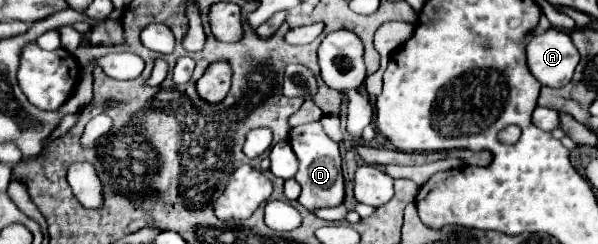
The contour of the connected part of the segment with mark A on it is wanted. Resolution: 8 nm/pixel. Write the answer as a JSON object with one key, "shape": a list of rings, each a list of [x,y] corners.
{"shape":[[[562,29],[534,33],[526,45],[526,57],[532,75],[548,87],[568,85],[580,61],[578,49]]]}

